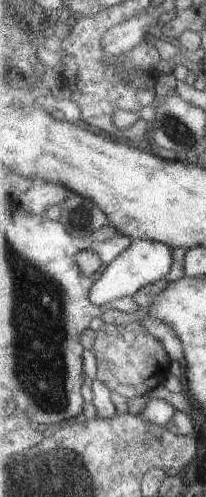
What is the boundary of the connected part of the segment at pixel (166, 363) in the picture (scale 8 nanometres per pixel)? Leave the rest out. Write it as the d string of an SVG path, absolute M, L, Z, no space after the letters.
M141 320L117 326L106 323L98 331L98 340L92 349L98 357L100 379L112 392L124 395L128 400L149 395L163 385L172 374L173 361L163 342L141 324Z

